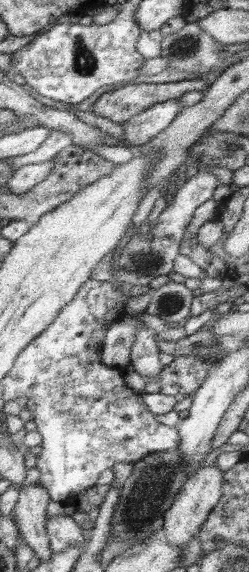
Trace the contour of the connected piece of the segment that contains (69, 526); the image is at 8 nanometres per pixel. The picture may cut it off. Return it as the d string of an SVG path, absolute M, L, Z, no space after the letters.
M56 515L47 520L45 527L53 552L62 552L69 546L86 541L82 527L70 515Z

